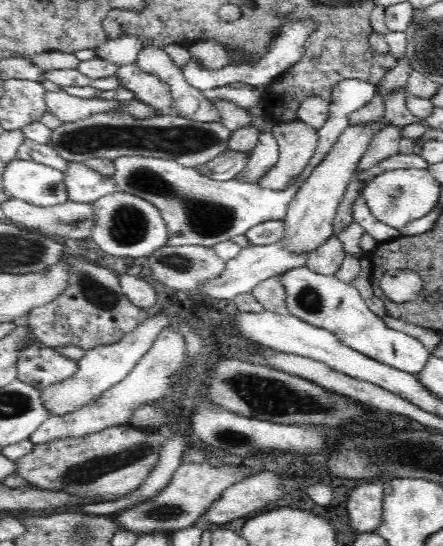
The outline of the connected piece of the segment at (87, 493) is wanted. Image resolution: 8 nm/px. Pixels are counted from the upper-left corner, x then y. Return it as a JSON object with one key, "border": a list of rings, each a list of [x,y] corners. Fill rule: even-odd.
{"border":[[[114,426],[83,437],[55,439],[49,443],[33,446],[33,451],[16,460],[16,473],[27,480],[29,486],[39,490],[63,492],[87,498],[123,496],[131,493],[149,477],[152,467],[158,462],[162,443],[167,439],[165,432],[143,432],[132,426]]]}

